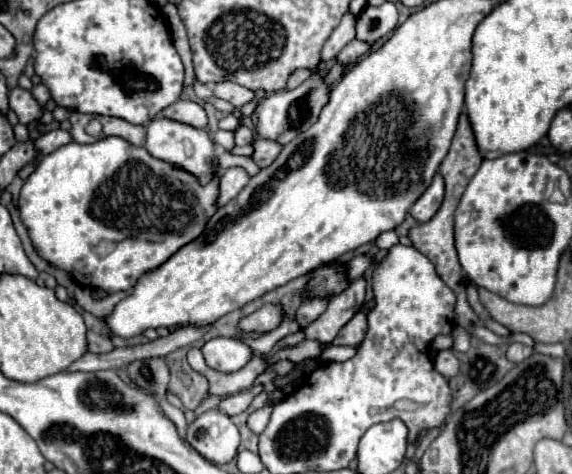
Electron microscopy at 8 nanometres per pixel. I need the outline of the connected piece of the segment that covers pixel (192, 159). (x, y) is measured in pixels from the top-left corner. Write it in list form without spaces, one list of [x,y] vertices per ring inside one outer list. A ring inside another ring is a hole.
[[[163,117],[153,119],[151,123],[147,123],[145,149],[155,159],[169,161],[173,167],[185,169],[187,173],[193,173],[193,177],[197,177],[197,181],[201,181],[201,185],[207,185],[215,177],[215,169],[217,169],[215,143],[203,129],[195,129],[191,125],[169,121],[169,119],[163,119]]]

